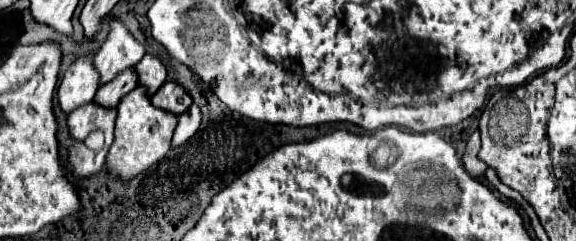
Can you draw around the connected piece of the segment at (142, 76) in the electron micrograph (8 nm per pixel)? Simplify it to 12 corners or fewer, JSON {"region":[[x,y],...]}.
{"region":[[146,54],[136,66],[138,86],[152,96],[166,80],[162,62]]}

